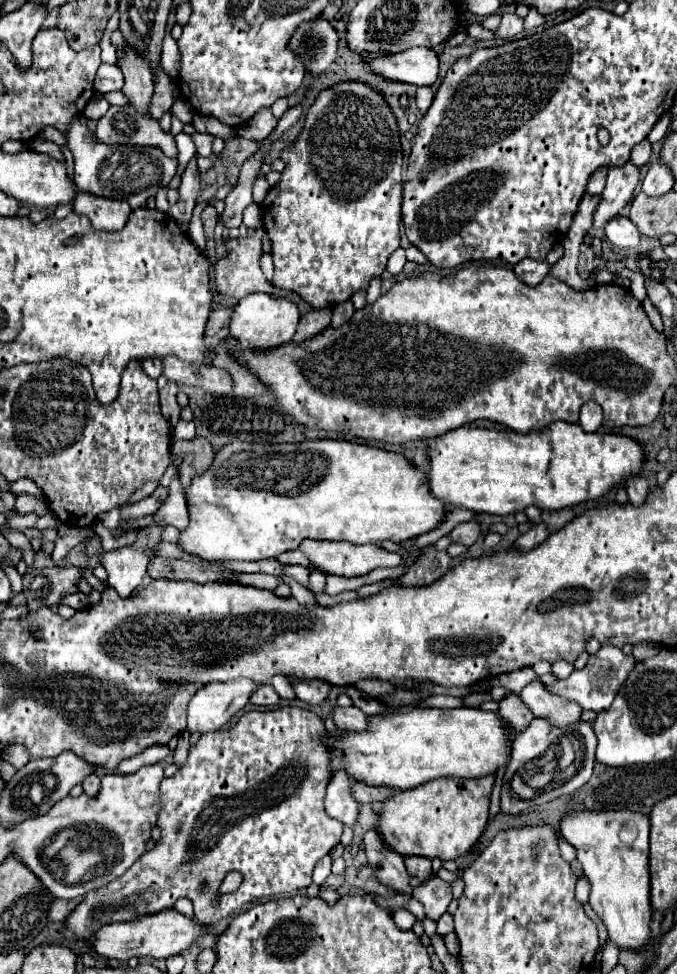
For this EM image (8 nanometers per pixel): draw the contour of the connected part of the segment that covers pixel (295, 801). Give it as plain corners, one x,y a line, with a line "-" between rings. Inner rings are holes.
286,705
282,709
274,709
274,711
246,711
240,721
236,725
232,725
230,729
220,729
220,731
214,731
214,733
206,733
200,737
200,741
190,749
190,755
186,759
186,763
182,765
182,769
170,777
170,779
164,779
160,783
160,811
158,811
158,827
160,827
160,839
156,841
154,849
152,851
146,851
144,855
140,855
140,859
118,879
114,879
112,883
96,889
96,891
90,891
84,901
64,919
64,925
62,929
58,931
62,943
82,943
86,947
90,947
94,935
106,927
106,925
112,925
112,923
118,923
118,921
132,921
132,919
138,919
138,917
146,917
146,915
154,915
154,913
160,913
168,907
172,907
176,903
178,897
190,897
192,903
194,903
194,913
196,917
202,921
202,923
216,923
220,919
226,919
228,915
236,915
240,911
244,911
246,907
250,907
252,903
264,899
264,897
270,897
270,895
280,895
280,893
288,893
288,895
294,895
298,893
300,889
308,887
312,883
312,869
316,865
318,859
322,859
324,855
328,855
338,843
340,843
340,837
342,837
342,829
344,825
332,817
326,815
324,811
324,795
326,795
326,787
328,787
328,781
332,777
332,769
330,769
330,751
328,747
324,745
324,739
326,739
326,727
324,727
324,719
312,711
306,711
306,709
300,709
300,707
292,707
292,705
-
252,791
254,797
240,797
244,793
-
228,871
238,871
242,873
242,885
234,891
234,893
226,893
226,895
220,895
218,887
224,879
224,875
-
206,883
208,885
208,891
206,893
200,893
200,885

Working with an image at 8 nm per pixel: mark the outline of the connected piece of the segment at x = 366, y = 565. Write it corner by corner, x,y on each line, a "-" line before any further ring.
304,539
298,547
312,567
322,569
326,575
366,575
376,567
398,567
402,557
378,545
354,545
334,541

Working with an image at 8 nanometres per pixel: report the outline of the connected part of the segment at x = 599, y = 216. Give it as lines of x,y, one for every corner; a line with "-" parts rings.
630,161
624,167
612,167
608,171
606,187
602,191
602,201
594,213
594,227
604,229
608,221
620,215
620,211
632,201
634,189
638,185
640,171

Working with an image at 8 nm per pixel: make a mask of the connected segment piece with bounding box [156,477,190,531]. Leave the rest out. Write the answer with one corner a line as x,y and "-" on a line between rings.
174,477
174,481
170,483
170,495
166,499
166,503
156,511
158,513
158,521
164,521
168,525
174,525
176,529
184,531
190,523
188,517
188,505
186,505
186,497
180,491
180,481

